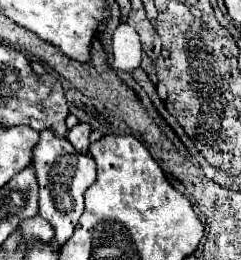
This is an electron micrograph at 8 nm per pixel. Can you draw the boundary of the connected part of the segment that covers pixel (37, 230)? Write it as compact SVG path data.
M34 215L24 219L20 225L22 237L20 243L28 243L28 241L40 241L40 243L52 243L54 241L54 227L42 217L42 215Z

